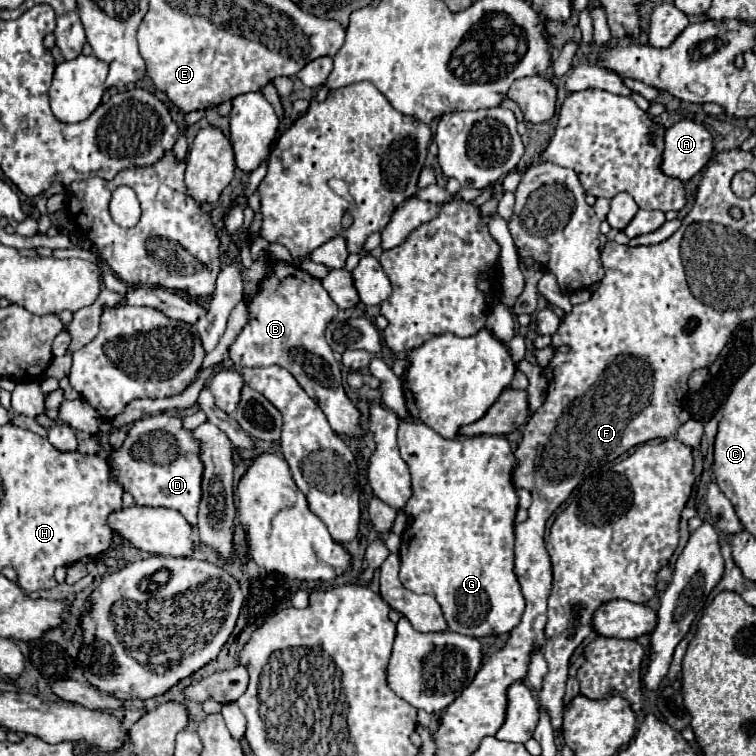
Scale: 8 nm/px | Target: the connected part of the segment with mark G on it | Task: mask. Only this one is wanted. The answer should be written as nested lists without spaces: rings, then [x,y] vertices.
[[[408,421],[408,423],[400,423],[398,429],[398,447],[400,447],[400,455],[402,459],[408,463],[410,473],[412,473],[412,487],[414,487],[414,495],[410,497],[410,501],[406,503],[404,511],[410,515],[410,527],[404,531],[402,535],[402,547],[400,547],[400,581],[406,589],[414,591],[414,593],[426,593],[432,595],[442,611],[444,611],[444,619],[448,623],[448,629],[460,635],[470,635],[470,637],[486,637],[486,635],[504,635],[510,633],[522,617],[524,611],[524,597],[520,591],[520,583],[518,577],[514,573],[514,519],[516,519],[516,511],[518,511],[518,495],[516,489],[512,485],[512,473],[514,467],[518,465],[510,443],[506,441],[506,437],[502,435],[478,435],[478,437],[454,437],[454,439],[444,439],[442,435],[438,435],[434,429],[430,429],[424,423],[418,421]]]

